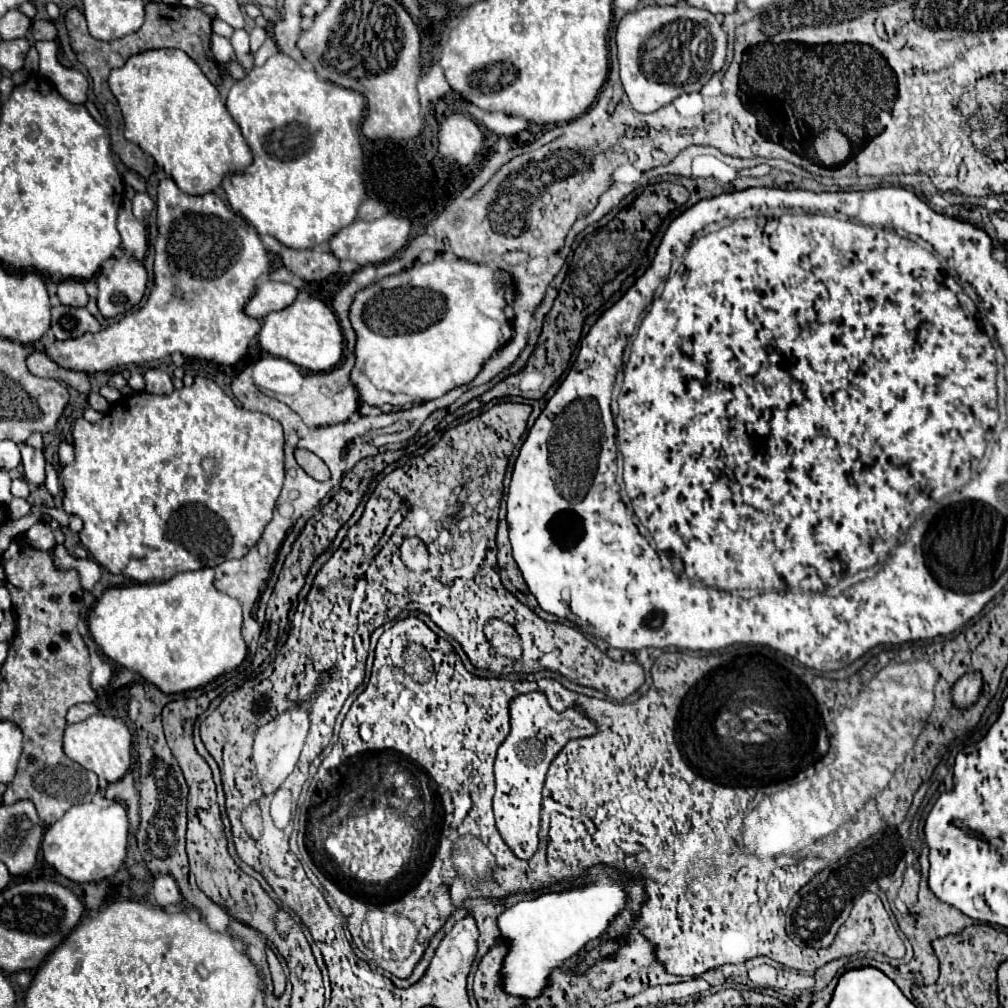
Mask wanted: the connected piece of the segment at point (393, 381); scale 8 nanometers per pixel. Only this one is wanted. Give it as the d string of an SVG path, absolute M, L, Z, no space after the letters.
M437 258L435 262L415 264L393 278L383 278L381 282L359 290L351 304L349 320L357 336L351 382L361 400L371 406L409 406L411 402L441 398L451 388L469 384L479 374L481 364L501 348L501 326L509 322L503 312L507 308L505 288L505 280L495 280L495 268L467 260L447 262Z

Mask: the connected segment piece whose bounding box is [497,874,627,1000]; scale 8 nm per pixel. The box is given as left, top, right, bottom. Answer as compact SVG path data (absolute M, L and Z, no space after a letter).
M601 874L587 884L561 892L545 892L533 900L521 900L505 908L497 916L497 928L507 944L507 954L499 972L503 978L503 992L523 1000L539 998L551 982L551 972L585 950L591 940L603 936L625 906L625 884Z

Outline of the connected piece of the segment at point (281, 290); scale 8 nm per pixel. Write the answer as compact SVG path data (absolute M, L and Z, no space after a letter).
M261 280L243 310L247 316L251 316L255 320L263 320L265 314L289 306L295 300L297 292L299 292L299 288L295 288L293 284Z

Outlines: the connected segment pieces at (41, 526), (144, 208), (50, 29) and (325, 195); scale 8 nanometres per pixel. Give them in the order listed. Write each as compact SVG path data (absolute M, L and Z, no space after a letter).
M39 522L39 524L33 524L27 532L25 532L25 540L41 550L41 552L51 552L53 546L55 546L55 538L53 538L53 530L47 522Z
M137 192L133 198L133 214L137 220L143 220L151 210L153 210L155 202L151 200L151 196L147 192Z
M35 18L33 24L31 24L31 36L35 40L53 40L57 36L57 32L55 32L55 26L49 20Z
M279 52L233 84L227 96L227 110L253 152L253 162L245 170L231 174L231 184L221 184L233 212L253 224L259 234L269 234L293 250L315 248L355 220L357 206L365 200L363 150L359 142L365 98L359 92L321 80L313 70L301 68Z

